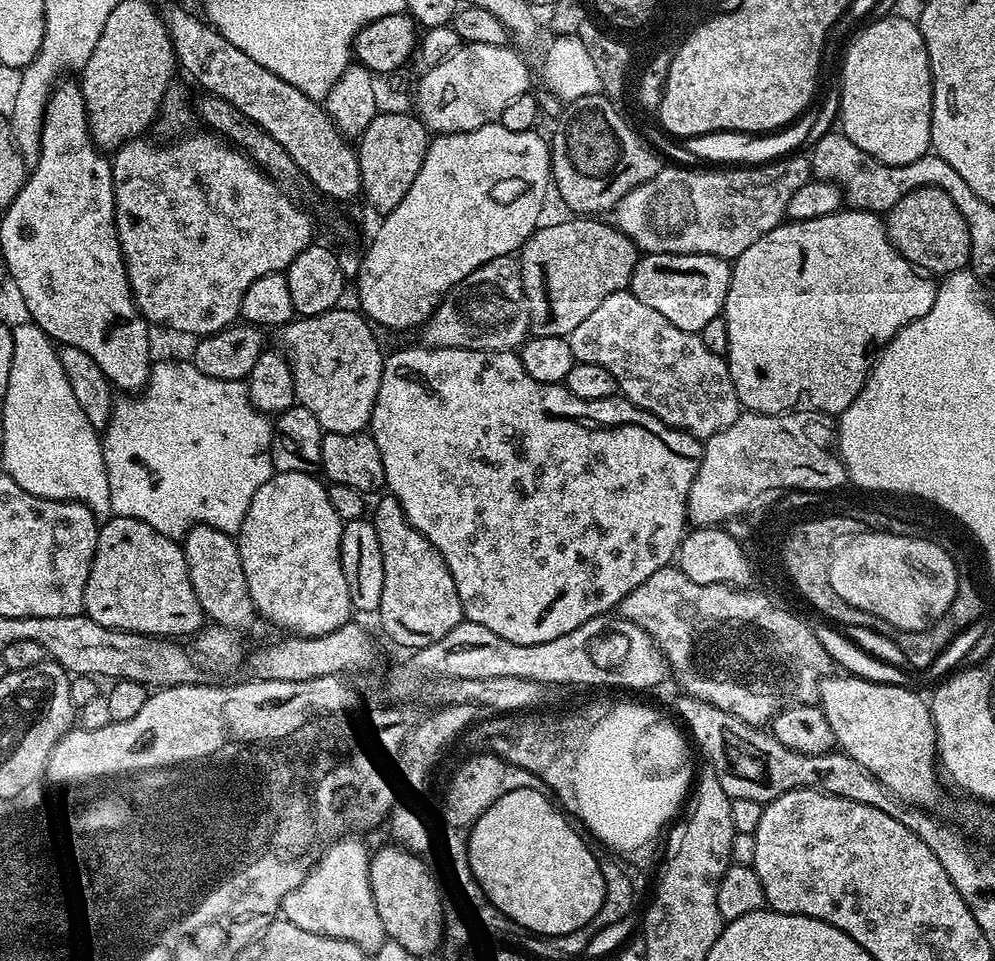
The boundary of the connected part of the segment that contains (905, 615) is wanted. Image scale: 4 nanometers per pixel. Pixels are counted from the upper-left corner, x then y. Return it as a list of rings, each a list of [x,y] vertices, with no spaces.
[[[867,530],[861,533],[861,536],[856,536],[853,540],[845,539],[829,559],[830,586],[834,586],[834,594],[838,594],[842,602],[850,602],[858,610],[874,614],[883,623],[885,620],[885,625],[891,628],[907,632],[921,632],[931,628],[934,621],[942,618],[946,610],[950,610],[950,602],[954,602],[956,588],[962,579],[961,573],[956,573],[956,564],[952,561],[951,554],[942,545],[935,544],[936,540],[932,538],[902,537]]]

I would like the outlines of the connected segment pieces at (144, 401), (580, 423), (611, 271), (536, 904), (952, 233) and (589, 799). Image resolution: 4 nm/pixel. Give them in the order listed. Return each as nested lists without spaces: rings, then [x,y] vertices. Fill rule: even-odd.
[[[157,359],[142,391],[120,399],[113,403],[110,422],[102,430],[112,515],[146,522],[158,534],[177,542],[183,541],[195,524],[209,524],[229,534],[239,533],[246,510],[250,510],[250,498],[274,474],[274,424],[253,406],[247,383],[206,378],[187,359]]]
[[[417,346],[401,352],[389,351],[384,357],[370,435],[378,446],[378,454],[382,454],[387,491],[402,506],[409,522],[442,554],[454,578],[454,586],[458,586],[464,619],[486,626],[486,630],[494,630],[494,634],[522,646],[550,642],[550,638],[578,630],[578,626],[590,622],[590,618],[619,609],[622,598],[626,598],[634,586],[642,586],[650,574],[673,563],[686,535],[688,495],[704,453],[703,443],[695,436],[671,428],[619,394],[598,398],[598,402],[586,402],[586,398],[574,398],[563,384],[547,384],[530,378],[515,351],[483,352],[465,348]]]
[[[568,218],[557,224],[537,227],[530,239],[519,249],[520,273],[530,302],[531,331],[538,336],[569,336],[610,294],[625,291],[641,253],[631,238],[617,230],[615,223],[603,224],[600,218]]]
[[[522,786],[494,801],[471,825],[466,836],[468,851],[473,872],[483,884],[487,899],[499,907],[510,921],[517,925],[520,923],[522,927],[529,928],[529,933],[541,936],[570,934],[586,926],[603,905],[607,892],[604,872],[598,856],[584,845],[583,838],[576,833],[577,825],[555,803],[552,805],[544,797],[539,787],[536,788]]]
[[[919,188],[886,213],[888,237],[915,268],[928,274],[959,272],[969,267],[970,234],[958,206],[941,188]]]
[[[626,700],[622,704],[604,708],[601,712],[588,706],[584,708],[581,717],[569,717],[563,723],[547,722],[544,710],[496,714],[491,718],[493,720],[477,719],[464,733],[462,744],[469,748],[467,751],[501,756],[506,762],[518,766],[521,773],[528,775],[529,772],[537,776],[541,785],[549,784],[560,795],[559,803],[581,825],[584,823],[608,850],[636,848],[644,844],[659,827],[667,829],[680,803],[683,800],[685,803],[693,787],[694,760],[684,755],[682,744],[686,741],[685,733],[679,727],[676,729],[658,709],[648,704],[631,704]]]

